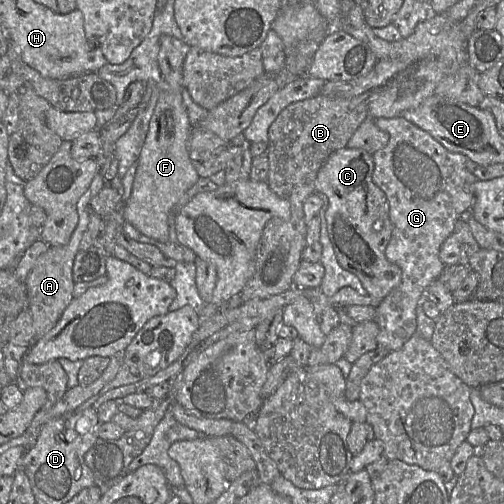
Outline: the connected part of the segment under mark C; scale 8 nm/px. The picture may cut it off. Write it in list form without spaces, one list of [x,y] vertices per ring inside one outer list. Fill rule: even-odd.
[[[347,146],[334,151],[320,168],[315,191],[327,197],[327,231],[340,266],[355,274],[367,293],[383,300],[402,280],[400,267],[385,256],[392,226],[387,196],[373,181],[373,155]]]

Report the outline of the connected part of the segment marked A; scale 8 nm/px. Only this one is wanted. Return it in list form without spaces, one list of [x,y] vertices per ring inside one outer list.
[[[98,172],[89,188],[82,194],[77,203],[78,224],[69,242],[64,246],[50,246],[36,260],[26,280],[27,307],[11,322],[9,342],[19,346],[29,347],[34,341],[42,338],[59,321],[65,309],[70,305],[74,296],[74,281],[72,269],[74,259],[79,251],[79,244],[85,231],[88,230],[90,201],[104,187],[104,179]]]

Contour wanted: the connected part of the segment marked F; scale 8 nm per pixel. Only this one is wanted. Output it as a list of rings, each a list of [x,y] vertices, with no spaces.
[[[162,35],[159,42],[158,65],[163,78],[163,90],[159,95],[137,161],[132,193],[122,206],[122,213],[126,222],[145,236],[167,242],[170,212],[200,177],[189,157],[188,142],[192,125],[182,99],[183,64],[190,46],[170,35]]]

